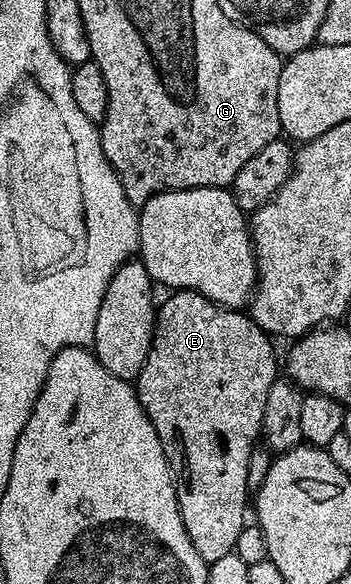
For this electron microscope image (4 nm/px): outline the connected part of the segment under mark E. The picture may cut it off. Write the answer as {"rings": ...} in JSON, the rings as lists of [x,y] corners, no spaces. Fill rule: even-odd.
{"rings":[[[174,290],[165,300],[160,300],[159,306],[155,311],[153,320],[153,340],[151,349],[147,353],[147,361],[143,361],[143,369],[138,373],[135,380],[135,390],[151,425],[155,425],[155,433],[170,448],[185,454],[185,468],[179,471],[177,485],[177,507],[181,510],[183,525],[187,529],[187,537],[191,537],[191,545],[195,545],[195,551],[199,557],[207,564],[219,561],[219,557],[227,557],[234,554],[239,541],[239,533],[247,526],[245,519],[245,506],[250,506],[251,492],[247,485],[247,457],[251,457],[251,449],[258,442],[261,435],[261,422],[263,421],[263,405],[267,405],[267,392],[271,385],[279,378],[279,355],[273,352],[274,340],[262,327],[249,318],[244,310],[231,307],[220,307],[218,303],[211,302],[207,297],[203,297],[194,291]]]}

